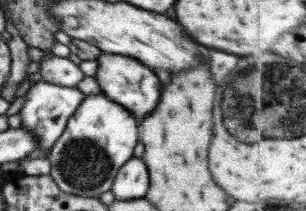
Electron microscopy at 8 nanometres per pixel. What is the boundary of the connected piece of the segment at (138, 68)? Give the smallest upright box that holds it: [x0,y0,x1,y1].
[95,54,160,120]

